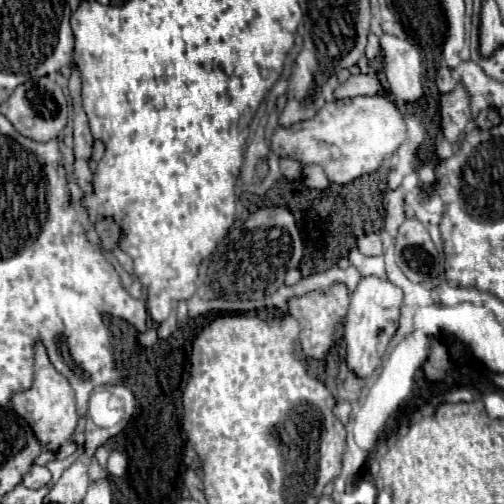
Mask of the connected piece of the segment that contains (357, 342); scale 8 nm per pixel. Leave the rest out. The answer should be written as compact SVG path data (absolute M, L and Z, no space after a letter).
M376 276L362 278L358 288L352 292L350 308L344 318L344 342L346 342L346 364L356 376L368 378L382 362L384 350L398 330L400 306L402 290L392 282Z

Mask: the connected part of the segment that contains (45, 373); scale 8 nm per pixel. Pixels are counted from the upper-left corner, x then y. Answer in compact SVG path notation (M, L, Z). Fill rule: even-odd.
M42 342L34 344L34 382L28 390L16 392L12 396L12 408L32 426L40 444L50 450L56 450L58 446L62 446L62 442L70 440L70 436L74 434L74 428L78 424L74 390L70 388L68 380L48 360L48 354Z

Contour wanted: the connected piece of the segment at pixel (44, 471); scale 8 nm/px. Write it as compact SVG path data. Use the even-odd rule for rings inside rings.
M36 464L28 470L28 474L22 480L26 488L42 488L48 482L50 482L50 470L46 466L36 466Z

